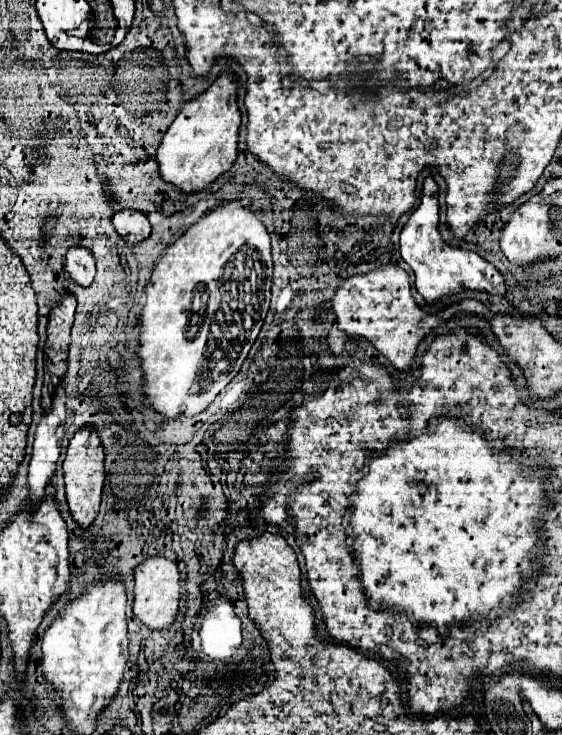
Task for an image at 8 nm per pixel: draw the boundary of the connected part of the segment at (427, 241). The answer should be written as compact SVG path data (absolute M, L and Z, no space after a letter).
M432 177L424 181L420 205L410 215L408 223L400 233L400 255L412 267L416 275L416 289L424 297L428 305L442 301L444 297L452 297L462 291L486 291L490 295L504 295L506 285L500 271L484 261L480 255L472 251L462 251L460 247L450 247L442 241L438 231L438 185Z

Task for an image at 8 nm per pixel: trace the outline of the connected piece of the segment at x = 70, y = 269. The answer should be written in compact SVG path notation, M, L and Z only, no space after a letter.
M72 247L64 259L64 271L80 287L88 287L96 275L94 257L82 247Z

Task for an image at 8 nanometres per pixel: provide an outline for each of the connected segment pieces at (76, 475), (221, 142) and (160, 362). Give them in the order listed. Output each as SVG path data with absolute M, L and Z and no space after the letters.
M90 427L80 429L68 445L68 453L66 453L62 467L64 467L64 481L66 481L68 511L72 513L78 527L88 529L98 515L100 493L102 493L102 485L104 485L104 449L100 445L98 433L94 433Z
M226 73L212 83L212 87L198 95L194 101L186 103L180 115L174 119L166 131L158 151L158 171L160 177L174 185L178 191L190 195L206 191L222 173L226 173L238 155L238 129L240 129L240 109L236 103L238 81L234 75Z
M232 201L232 203L224 203L220 209L210 211L208 215L204 215L198 223L194 223L174 245L168 247L166 255L158 261L158 265L154 267L152 279L146 287L146 303L144 309L140 313L140 349L138 349L138 357L140 357L140 365L142 365L142 373L144 373L144 403L148 407L152 407L156 413L164 415L166 419L176 419L178 415L198 415L202 413L206 407L210 407L210 403L216 399L216 395L238 375L244 359L248 357L248 351L252 347L252 343L256 341L264 317L268 313L268 305L270 305L270 287L272 287L272 257L270 257L270 235L266 231L266 227L260 221L260 213L250 211L246 207L242 207L240 201Z

